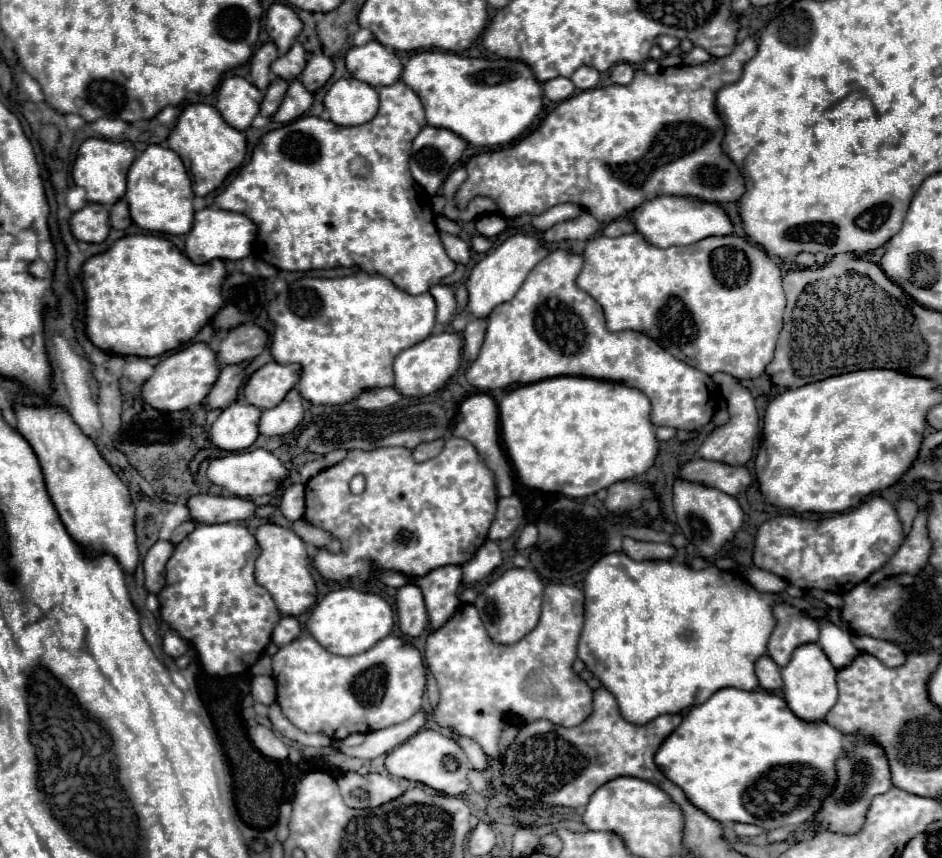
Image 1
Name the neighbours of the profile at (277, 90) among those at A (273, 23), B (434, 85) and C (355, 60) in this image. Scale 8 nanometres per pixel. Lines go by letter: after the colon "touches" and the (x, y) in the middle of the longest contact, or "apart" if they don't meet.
A: apart
B: apart
C: apart

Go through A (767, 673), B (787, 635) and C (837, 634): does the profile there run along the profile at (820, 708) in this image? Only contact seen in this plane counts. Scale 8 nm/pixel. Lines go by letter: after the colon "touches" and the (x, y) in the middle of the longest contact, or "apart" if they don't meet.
A: touches (782, 681)
B: touches (794, 651)
C: touches (826, 656)

